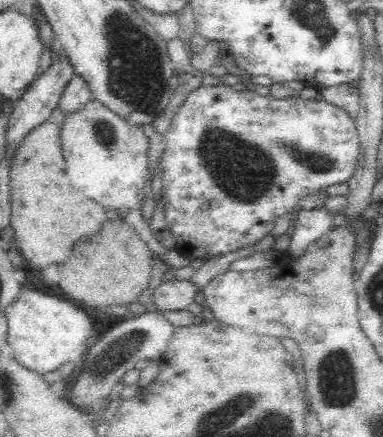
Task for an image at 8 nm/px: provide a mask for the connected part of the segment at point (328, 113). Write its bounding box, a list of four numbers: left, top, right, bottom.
[159,84,359,260]

